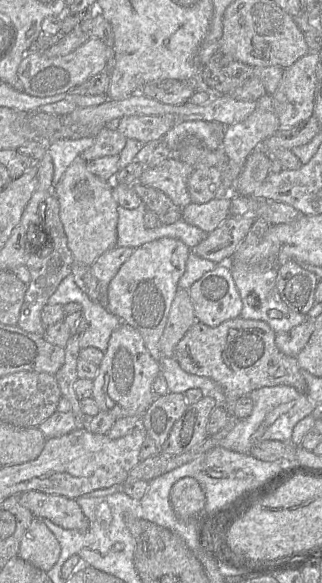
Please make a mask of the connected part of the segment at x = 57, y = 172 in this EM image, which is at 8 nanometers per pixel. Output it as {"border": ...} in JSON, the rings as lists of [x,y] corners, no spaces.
{"border":[[[94,137],[57,139],[46,143],[53,162],[52,182],[55,186],[76,157],[94,144]]]}

